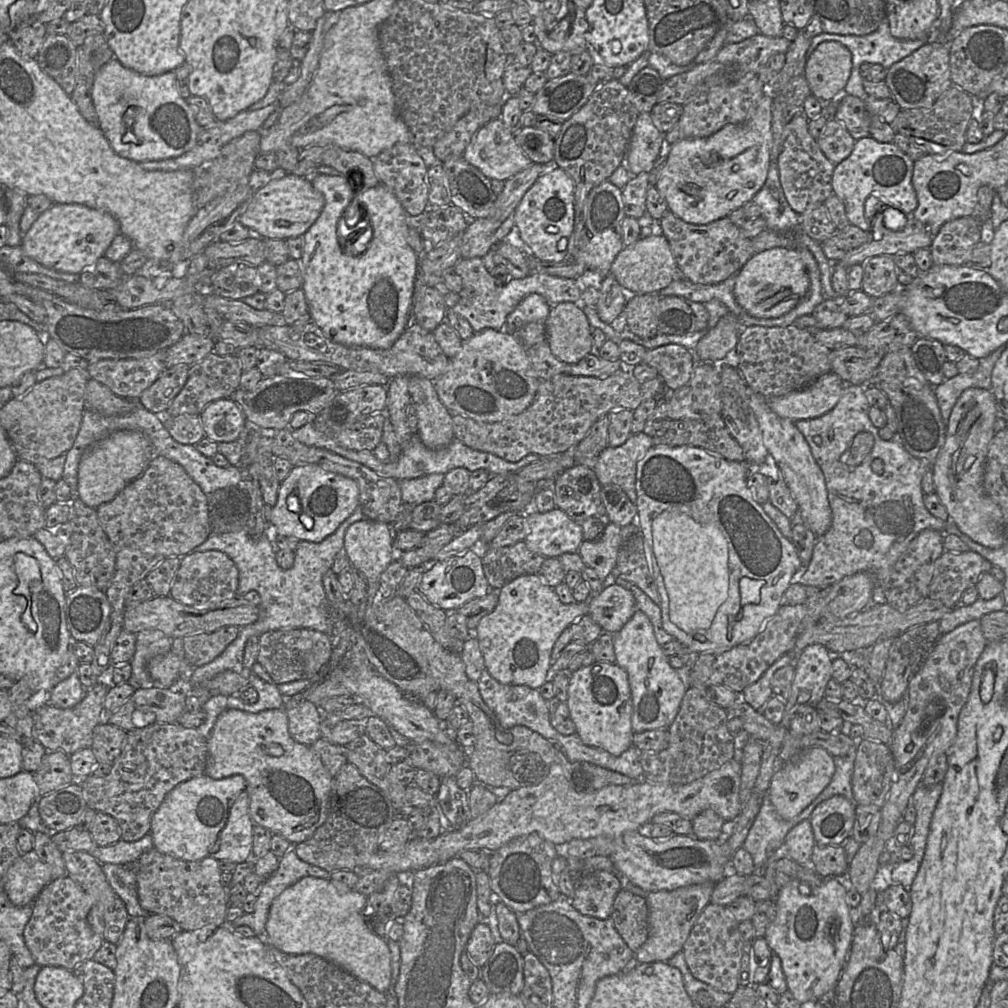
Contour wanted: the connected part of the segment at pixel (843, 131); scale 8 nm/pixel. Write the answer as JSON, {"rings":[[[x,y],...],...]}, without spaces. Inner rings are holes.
{"rings":[[[828,119],[817,142],[826,158],[836,166],[851,154],[856,140],[841,122]]]}

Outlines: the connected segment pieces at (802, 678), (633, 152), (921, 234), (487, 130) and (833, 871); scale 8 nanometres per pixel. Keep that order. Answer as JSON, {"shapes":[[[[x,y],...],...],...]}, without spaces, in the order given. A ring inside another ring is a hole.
{"shapes":[[[[817,643],[807,645],[794,662],[795,674],[790,696],[785,702],[780,726],[789,729],[791,719],[802,704],[816,706],[825,697],[825,689],[832,678],[832,662],[828,649]]],[[[650,113],[638,115],[625,157],[626,169],[632,176],[663,165],[668,155],[665,134],[654,126]]],[[[879,208],[871,222],[869,240],[849,250],[838,263],[848,269],[853,265],[861,265],[875,256],[894,257],[899,253],[914,254],[919,249],[930,248],[933,237],[914,216],[909,215],[900,231],[888,229],[883,219],[882,208]]],[[[500,118],[482,126],[462,154],[487,178],[505,181],[534,164],[517,145]]],[[[815,845],[811,859],[815,871],[821,877],[842,876],[849,868],[846,852],[842,846]]]]}

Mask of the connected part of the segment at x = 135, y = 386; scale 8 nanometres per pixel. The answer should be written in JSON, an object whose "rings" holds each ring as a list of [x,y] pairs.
{"rings":[[[160,350],[154,355],[142,359],[103,359],[89,363],[87,370],[91,379],[107,386],[116,396],[138,400],[141,393],[149,388],[159,376],[167,369],[165,365],[165,350]]]}

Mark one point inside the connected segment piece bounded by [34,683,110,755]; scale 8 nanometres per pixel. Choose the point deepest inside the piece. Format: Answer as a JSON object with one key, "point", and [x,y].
{"point":[71,729]}

